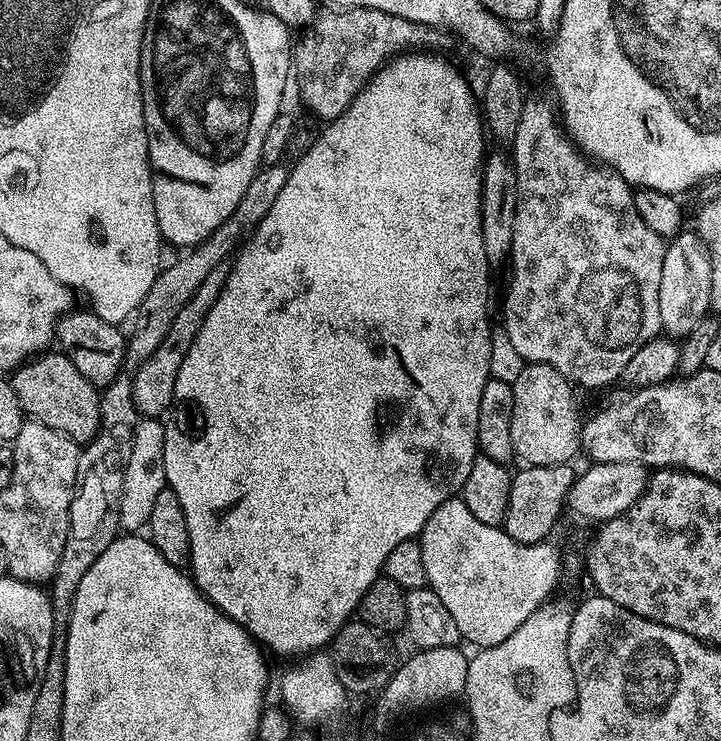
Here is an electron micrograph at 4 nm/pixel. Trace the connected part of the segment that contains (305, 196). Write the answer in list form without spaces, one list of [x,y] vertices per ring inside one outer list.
[[[401,54],[401,55],[399,55],[399,56],[397,56],[397,57],[396,57],[396,59],[394,59],[394,60],[389,60],[389,61],[387,61],[387,63],[385,63],[385,65],[384,65],[384,67],[383,67],[383,68],[381,68],[381,69],[380,69],[380,71],[379,71],[379,72],[377,72],[377,73],[376,73],[376,75],[375,75],[375,76],[373,76],[373,77],[372,77],[372,79],[371,79],[371,80],[369,80],[369,82],[368,82],[368,84],[367,84],[367,86],[365,86],[365,88],[364,88],[364,89],[363,89],[363,90],[362,90],[362,91],[361,91],[361,92],[360,92],[360,93],[359,93],[359,95],[357,95],[357,96],[356,96],[356,97],[355,97],[355,99],[353,99],[353,100],[352,100],[352,105],[350,105],[350,106],[349,106],[349,108],[347,108],[347,110],[345,110],[345,111],[344,111],[344,112],[343,112],[343,114],[342,114],[342,115],[341,115],[341,116],[339,116],[339,117],[338,117],[338,119],[337,119],[337,120],[334,120],[334,121],[331,121],[331,123],[329,123],[329,124],[328,124],[328,125],[327,125],[327,127],[325,127],[325,128],[328,128],[328,129],[326,129],[326,130],[325,130],[325,132],[324,132],[324,133],[322,133],[322,134],[321,134],[321,136],[320,136],[320,137],[318,137],[318,138],[317,138],[317,140],[316,140],[316,141],[314,141],[314,142],[313,142],[313,144],[312,144],[312,145],[310,145],[310,146],[309,146],[309,148],[308,148],[308,153],[306,153],[306,154],[305,154],[305,156],[304,156],[304,157],[302,157],[302,158],[301,158],[301,160],[300,160],[300,161],[298,161],[298,162],[297,162],[297,164],[296,164],[296,165],[294,165],[294,166],[293,166],[293,165],[291,165],[291,168],[290,168],[290,171],[289,171],[289,174],[288,174],[288,181],[287,181],[287,182],[286,182],[286,186],[282,186],[282,194],[278,194],[278,199],[276,199],[276,200],[275,200],[275,202],[274,202],[274,206],[270,206],[270,214],[266,214],[266,218],[262,218],[262,222],[261,222],[261,223],[260,223],[260,224],[259,224],[259,225],[258,225],[258,227],[256,227],[256,228],[255,228],[255,229],[254,229],[254,231],[253,231],[253,232],[252,232],[252,233],[251,233],[251,236],[252,236],[252,241],[250,241],[250,242],[249,242],[249,244],[248,244],[248,241],[247,241],[247,243],[245,243],[245,244],[244,244],[244,245],[243,245],[243,247],[241,247],[241,248],[240,248],[240,249],[239,249],[239,251],[237,251],[237,252],[236,252],[236,253],[235,253],[235,256],[234,256],[234,259],[233,259],[233,260],[232,260],[232,261],[231,261],[231,264],[230,264],[230,271],[229,271],[229,273],[228,273],[228,277],[227,277],[227,278],[226,278],[226,286],[225,286],[225,287],[224,287],[224,289],[223,289],[223,290],[222,290],[222,294],[218,294],[218,298],[217,298],[217,299],[216,299],[216,301],[214,301],[214,302],[213,302],[213,303],[212,303],[212,309],[210,309],[210,311],[208,311],[208,315],[207,315],[207,316],[205,316],[205,317],[204,317],[204,321],[203,321],[203,322],[202,322],[202,326],[201,326],[201,327],[200,327],[200,329],[199,329],[199,330],[198,330],[198,334],[197,334],[197,335],[196,335],[196,337],[195,337],[195,338],[194,338],[194,342],[193,342],[193,343],[192,343],[192,345],[191,345],[191,346],[190,346],[190,350],[189,350],[189,351],[188,351],[188,353],[187,353],[187,354],[186,354],[186,358],[185,358],[185,359],[184,359],[184,361],[183,361],[183,362],[182,362],[182,370],[178,370],[178,382],[174,382],[174,398],[173,398],[173,399],[172,399],[172,408],[173,408],[173,409],[174,409],[174,413],[175,413],[175,412],[176,412],[176,421],[174,421],[174,422],[173,422],[173,424],[172,424],[172,425],[171,425],[171,424],[170,424],[170,423],[169,423],[169,424],[168,424],[168,425],[167,425],[167,427],[165,427],[165,430],[164,430],[164,469],[165,469],[165,470],[166,470],[166,484],[167,484],[167,487],[169,487],[169,488],[171,488],[171,489],[172,489],[172,492],[173,492],[173,493],[174,493],[174,494],[178,494],[178,503],[180,503],[180,504],[181,504],[181,506],[182,506],[182,514],[186,514],[186,530],[190,530],[190,550],[191,550],[191,551],[192,551],[192,558],[191,558],[191,561],[190,561],[190,575],[191,575],[191,577],[192,577],[192,581],[194,581],[194,582],[195,582],[195,584],[196,584],[196,586],[197,586],[197,588],[199,588],[199,589],[200,589],[200,593],[202,593],[202,595],[203,595],[203,596],[204,596],[204,597],[205,597],[205,599],[207,599],[207,600],[208,600],[208,601],[209,601],[209,603],[211,603],[211,604],[212,604],[212,605],[213,605],[213,607],[215,607],[215,608],[216,608],[216,609],[217,609],[217,611],[219,611],[219,612],[222,612],[222,613],[224,613],[224,615],[226,615],[226,616],[228,616],[228,617],[229,617],[229,619],[231,619],[231,620],[232,620],[232,621],[233,621],[233,622],[234,622],[234,623],[237,623],[237,624],[238,624],[238,626],[240,626],[240,627],[242,627],[242,628],[244,628],[244,629],[245,629],[245,631],[247,631],[247,632],[248,632],[248,633],[249,633],[249,635],[251,635],[251,636],[252,636],[252,638],[253,638],[253,640],[255,640],[255,641],[256,641],[256,643],[257,643],[257,644],[259,644],[259,645],[261,645],[261,646],[263,646],[263,647],[264,647],[264,648],[265,648],[265,649],[267,649],[267,651],[268,651],[268,652],[269,652],[269,653],[271,653],[271,652],[270,652],[270,651],[272,651],[272,652],[277,652],[277,654],[278,654],[278,655],[280,655],[280,656],[296,656],[296,657],[295,657],[295,658],[303,658],[303,657],[306,657],[306,656],[311,656],[311,655],[312,655],[312,653],[314,653],[314,652],[319,652],[319,651],[321,651],[321,650],[324,650],[324,649],[327,649],[327,648],[328,648],[328,647],[329,647],[329,645],[331,645],[331,643],[332,643],[332,639],[333,639],[333,638],[334,638],[334,637],[335,637],[335,636],[336,636],[336,635],[337,635],[337,634],[338,634],[338,630],[339,630],[339,629],[340,629],[340,628],[341,628],[341,627],[342,627],[342,625],[343,625],[343,624],[347,624],[347,623],[349,623],[349,621],[351,621],[351,620],[352,620],[352,619],[353,619],[353,617],[355,617],[355,616],[356,616],[356,615],[357,615],[357,612],[358,612],[358,609],[359,609],[359,607],[360,607],[360,603],[361,603],[361,602],[362,602],[362,598],[363,598],[363,597],[364,597],[364,595],[365,595],[365,594],[366,594],[366,590],[370,590],[370,586],[371,586],[371,585],[372,585],[372,583],[373,583],[373,582],[374,582],[374,581],[376,581],[376,580],[379,580],[379,579],[380,579],[380,577],[381,577],[381,575],[382,575],[382,569],[383,569],[383,566],[384,566],[384,563],[385,563],[385,562],[386,562],[386,558],[390,558],[390,550],[394,550],[394,546],[402,546],[402,542],[406,542],[406,541],[407,541],[407,540],[416,540],[416,539],[417,539],[417,537],[419,537],[419,535],[420,535],[420,531],[422,531],[422,530],[423,530],[423,528],[424,528],[424,527],[425,527],[425,526],[426,526],[426,522],[427,522],[427,521],[428,521],[428,519],[429,519],[429,518],[430,518],[430,514],[434,514],[434,510],[438,510],[438,506],[442,506],[442,502],[446,502],[446,501],[447,501],[447,500],[450,500],[450,499],[453,499],[453,497],[455,497],[455,496],[456,496],[456,495],[457,495],[457,493],[459,493],[459,492],[460,492],[460,491],[461,491],[461,488],[462,488],[462,485],[464,485],[464,483],[465,483],[465,482],[466,482],[466,474],[467,474],[467,473],[468,473],[468,468],[469,468],[469,467],[470,467],[470,466],[474,466],[474,462],[475,462],[475,461],[476,461],[476,457],[477,457],[477,455],[478,455],[478,445],[477,445],[477,443],[476,443],[476,439],[477,439],[477,438],[478,438],[478,405],[479,405],[479,404],[481,404],[481,402],[482,402],[482,390],[483,390],[483,389],[484,389],[484,387],[485,387],[485,386],[486,386],[486,382],[487,382],[487,381],[488,381],[488,380],[489,380],[489,378],[490,378],[490,374],[491,374],[491,370],[490,370],[490,352],[491,352],[491,334],[492,334],[492,331],[493,331],[493,329],[492,329],[492,328],[491,328],[491,327],[490,327],[490,325],[489,325],[489,326],[488,326],[488,271],[490,271],[490,265],[489,265],[489,262],[488,262],[488,259],[487,259],[487,258],[486,258],[486,250],[485,250],[485,249],[484,249],[484,247],[483,247],[483,246],[482,246],[482,214],[481,214],[481,213],[480,213],[480,191],[481,191],[481,190],[482,190],[482,174],[483,174],[483,173],[484,173],[484,161],[485,161],[485,159],[486,159],[486,151],[485,151],[485,152],[484,152],[484,140],[485,140],[485,141],[486,141],[486,125],[485,125],[485,123],[484,123],[484,121],[483,121],[483,119],[482,119],[482,112],[481,112],[481,109],[480,109],[480,108],[479,108],[479,107],[478,107],[478,96],[477,96],[477,93],[476,93],[476,96],[475,96],[475,94],[474,94],[474,93],[472,93],[472,88],[471,88],[471,86],[470,86],[470,85],[468,85],[468,80],[467,80],[467,78],[466,78],[466,77],[464,77],[464,76],[463,76],[463,74],[462,74],[462,73],[460,73],[460,72],[459,72],[459,70],[458,70],[458,69],[456,69],[456,68],[455,68],[455,66],[454,66],[454,65],[452,65],[452,64],[447,64],[447,62],[446,62],[446,61],[444,61],[444,60],[439,60],[439,58],[438,58],[438,57],[436,57],[436,56],[420,56],[420,55],[424,55],[424,54]]]

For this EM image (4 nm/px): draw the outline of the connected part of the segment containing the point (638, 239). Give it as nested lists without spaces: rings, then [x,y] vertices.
[[[525,99],[524,109],[522,110],[522,119],[518,121],[518,134],[514,134],[514,138],[510,145],[510,159],[513,168],[516,170],[516,193],[518,194],[518,202],[516,203],[514,242],[512,243],[512,254],[510,257],[512,277],[508,280],[508,293],[504,296],[504,323],[502,323],[502,329],[506,335],[509,336],[511,345],[514,346],[514,349],[518,350],[518,354],[520,354],[521,358],[527,363],[548,364],[554,370],[558,370],[562,373],[569,382],[576,386],[581,384],[584,388],[604,388],[607,384],[612,384],[615,380],[619,381],[621,377],[623,377],[626,362],[630,362],[630,358],[634,358],[634,354],[638,354],[638,350],[642,350],[642,346],[646,346],[646,342],[655,340],[661,335],[662,329],[660,327],[660,315],[658,314],[658,286],[662,282],[662,258],[664,257],[666,240],[665,237],[654,234],[654,230],[650,230],[650,226],[646,226],[646,222],[642,222],[642,218],[638,218],[638,210],[634,206],[634,192],[630,185],[628,185],[625,180],[621,179],[621,177],[617,175],[616,172],[612,171],[612,169],[593,162],[568,139],[568,133],[564,131],[561,121],[558,119],[558,112],[554,107],[553,101],[551,99],[548,100]]]

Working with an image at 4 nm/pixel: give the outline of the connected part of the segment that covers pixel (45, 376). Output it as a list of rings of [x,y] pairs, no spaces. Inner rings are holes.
[[[48,350],[29,359],[11,373],[10,383],[14,386],[14,394],[18,394],[25,417],[58,430],[81,446],[96,437],[100,429],[100,392],[97,385],[78,374],[78,366],[74,366],[63,352]]]

